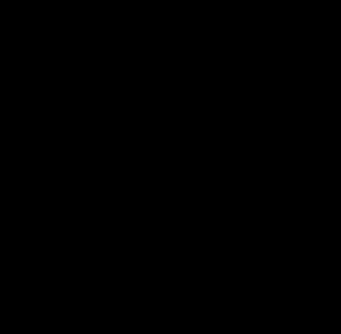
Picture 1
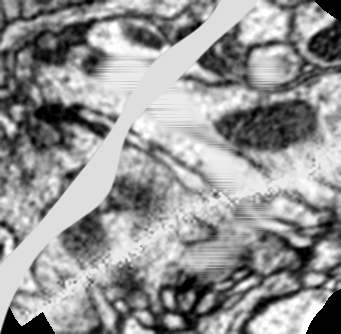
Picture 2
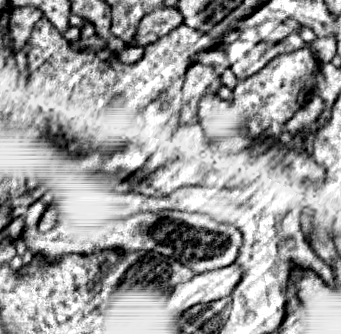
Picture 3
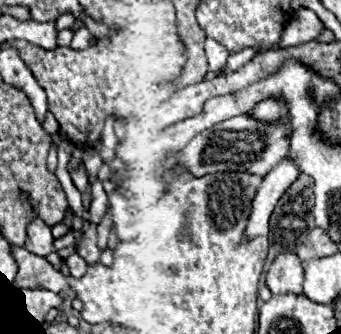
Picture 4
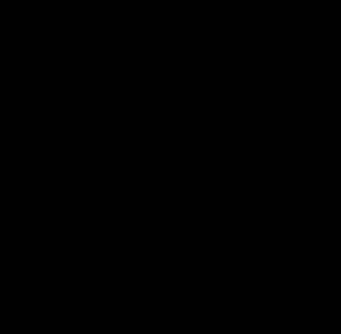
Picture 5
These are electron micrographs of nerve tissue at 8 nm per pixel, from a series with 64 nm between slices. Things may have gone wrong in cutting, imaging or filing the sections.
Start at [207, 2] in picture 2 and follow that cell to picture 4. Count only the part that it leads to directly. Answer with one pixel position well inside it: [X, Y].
[319, 243]

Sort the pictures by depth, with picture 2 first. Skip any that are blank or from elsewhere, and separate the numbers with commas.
2, 3, 4

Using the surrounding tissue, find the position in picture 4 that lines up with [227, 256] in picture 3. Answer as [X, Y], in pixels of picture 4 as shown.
[285, 138]

